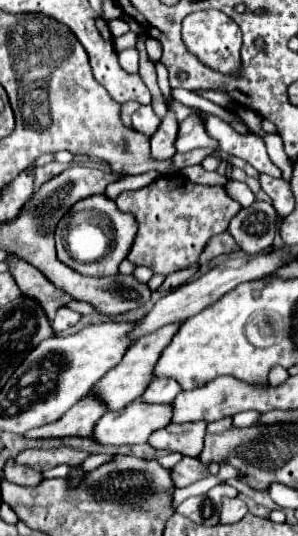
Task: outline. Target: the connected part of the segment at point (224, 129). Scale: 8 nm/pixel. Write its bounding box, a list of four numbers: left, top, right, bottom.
[192,107,282,177]

